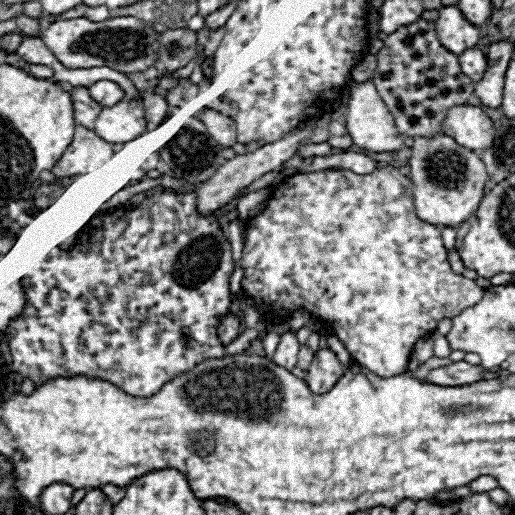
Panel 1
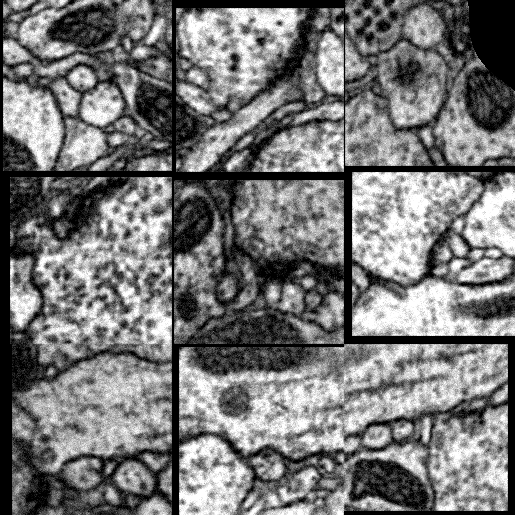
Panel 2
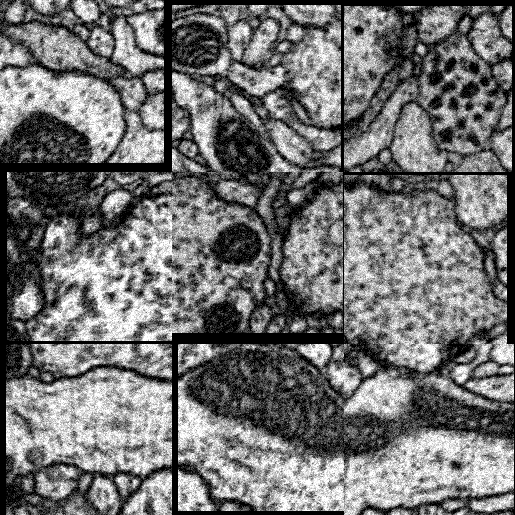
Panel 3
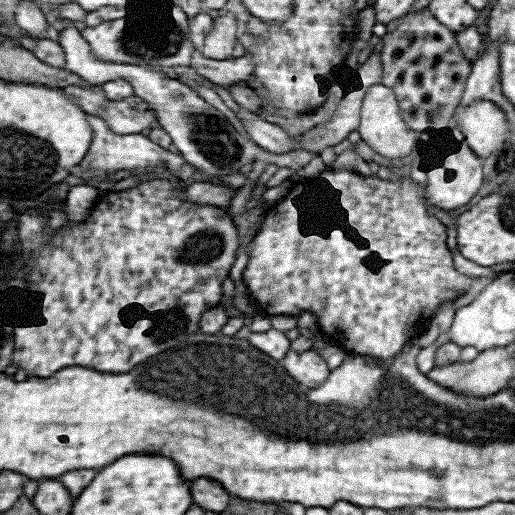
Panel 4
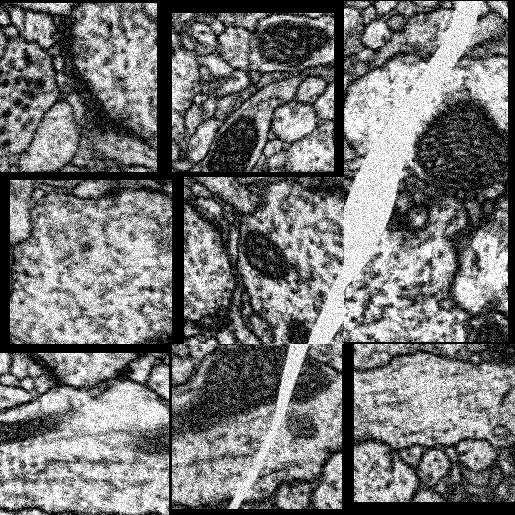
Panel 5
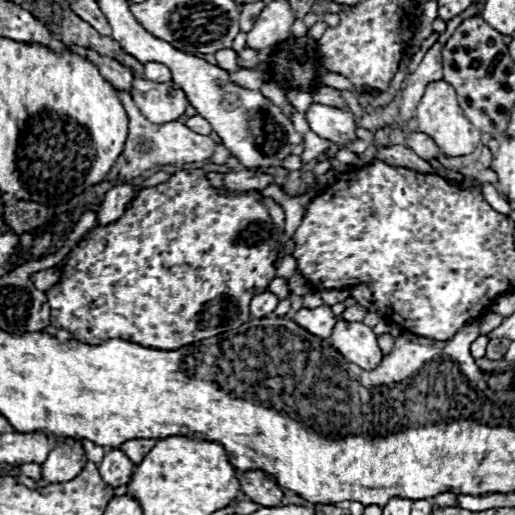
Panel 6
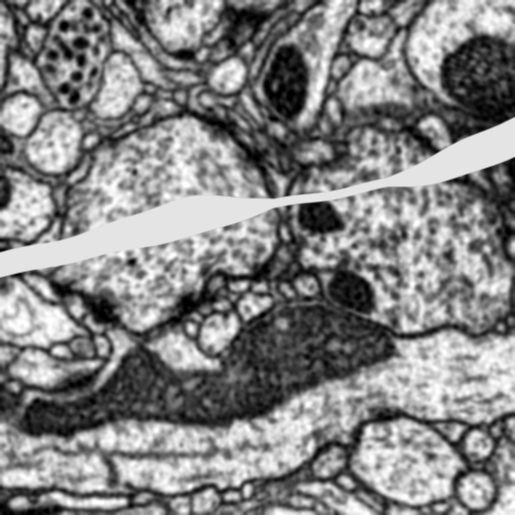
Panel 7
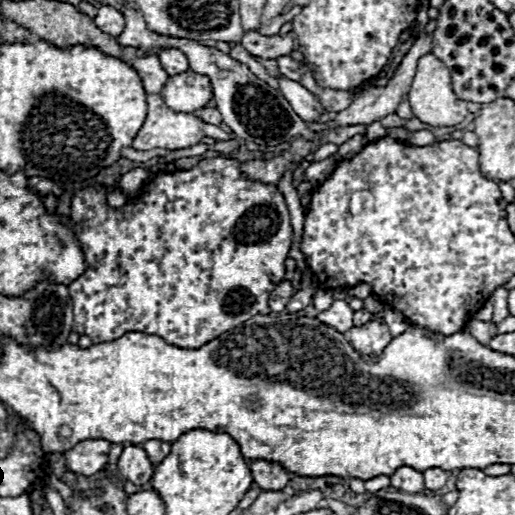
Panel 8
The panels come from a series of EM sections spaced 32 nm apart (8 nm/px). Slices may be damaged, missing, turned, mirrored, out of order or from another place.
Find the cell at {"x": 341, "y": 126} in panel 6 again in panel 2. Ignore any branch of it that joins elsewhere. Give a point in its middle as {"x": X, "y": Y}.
{"x": 198, "y": 99}

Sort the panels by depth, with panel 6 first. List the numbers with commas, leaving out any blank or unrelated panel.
6, 7, 4, 3, 8, 5, 2, 1

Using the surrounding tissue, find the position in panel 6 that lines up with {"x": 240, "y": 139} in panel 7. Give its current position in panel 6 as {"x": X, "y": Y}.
{"x": 331, "y": 179}

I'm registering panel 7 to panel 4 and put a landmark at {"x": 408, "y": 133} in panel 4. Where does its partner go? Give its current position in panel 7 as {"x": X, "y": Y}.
{"x": 97, "y": 101}

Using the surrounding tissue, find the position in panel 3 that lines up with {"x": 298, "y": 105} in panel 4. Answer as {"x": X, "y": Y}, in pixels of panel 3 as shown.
{"x": 333, "y": 117}

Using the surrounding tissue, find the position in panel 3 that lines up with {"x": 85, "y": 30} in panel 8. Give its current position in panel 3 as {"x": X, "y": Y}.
{"x": 79, "y": 53}

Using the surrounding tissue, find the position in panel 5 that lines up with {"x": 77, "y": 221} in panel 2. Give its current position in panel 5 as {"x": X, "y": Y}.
{"x": 397, "y": 217}

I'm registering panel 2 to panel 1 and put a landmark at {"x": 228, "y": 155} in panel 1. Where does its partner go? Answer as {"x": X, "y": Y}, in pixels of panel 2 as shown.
{"x": 206, "y": 121}

